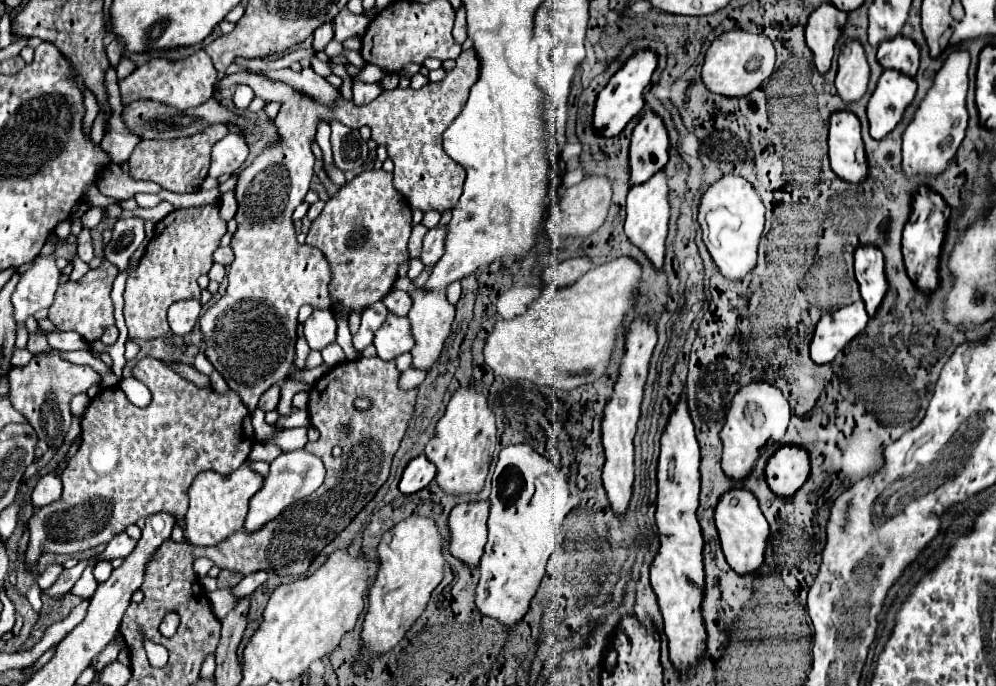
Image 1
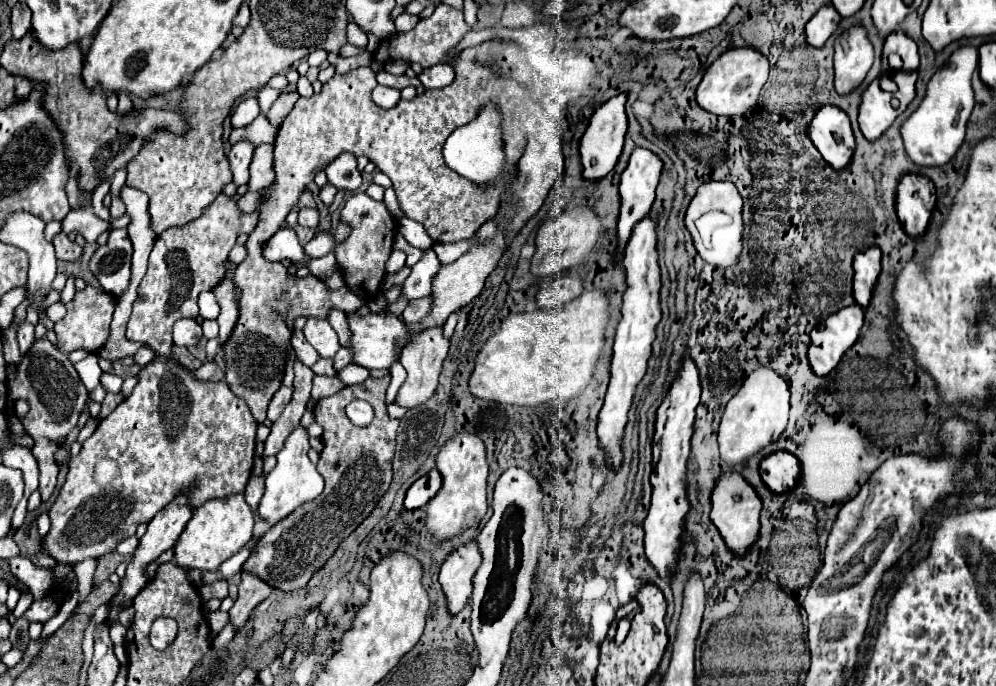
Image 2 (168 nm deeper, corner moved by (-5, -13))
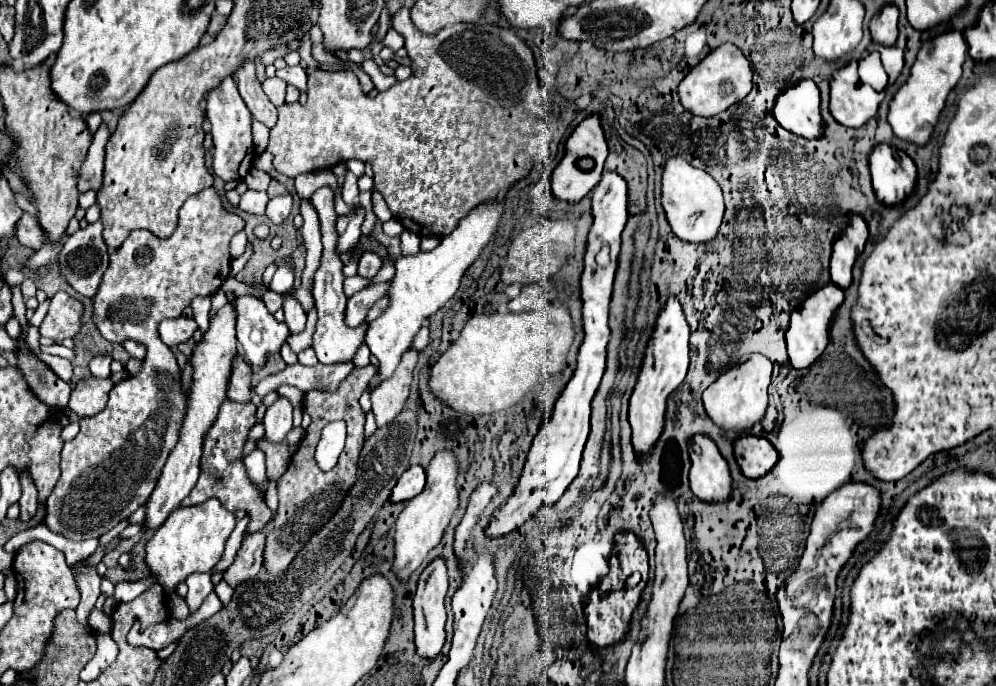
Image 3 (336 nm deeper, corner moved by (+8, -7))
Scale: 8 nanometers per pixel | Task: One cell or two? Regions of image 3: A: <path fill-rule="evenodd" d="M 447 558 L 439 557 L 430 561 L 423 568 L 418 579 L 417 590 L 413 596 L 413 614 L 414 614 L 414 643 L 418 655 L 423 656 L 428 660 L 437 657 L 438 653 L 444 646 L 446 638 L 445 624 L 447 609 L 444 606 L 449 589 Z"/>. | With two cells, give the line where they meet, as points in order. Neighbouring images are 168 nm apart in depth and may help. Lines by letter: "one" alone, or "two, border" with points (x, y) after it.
A: one

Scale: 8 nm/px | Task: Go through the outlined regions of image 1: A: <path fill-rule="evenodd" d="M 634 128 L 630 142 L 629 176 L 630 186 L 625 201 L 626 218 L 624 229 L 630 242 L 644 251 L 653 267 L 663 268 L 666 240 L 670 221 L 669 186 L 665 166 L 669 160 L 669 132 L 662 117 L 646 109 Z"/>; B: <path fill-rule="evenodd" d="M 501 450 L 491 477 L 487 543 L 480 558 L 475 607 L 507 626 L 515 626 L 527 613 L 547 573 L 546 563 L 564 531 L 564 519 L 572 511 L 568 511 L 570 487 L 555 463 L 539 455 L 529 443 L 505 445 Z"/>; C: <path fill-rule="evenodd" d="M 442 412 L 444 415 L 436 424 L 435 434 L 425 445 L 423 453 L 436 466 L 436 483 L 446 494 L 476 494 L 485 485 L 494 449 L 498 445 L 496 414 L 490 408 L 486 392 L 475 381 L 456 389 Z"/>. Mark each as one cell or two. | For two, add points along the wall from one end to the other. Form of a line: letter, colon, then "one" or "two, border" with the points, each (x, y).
A: two, border (663, 169), (652, 174), (644, 182), (631, 186)
B: one
C: one

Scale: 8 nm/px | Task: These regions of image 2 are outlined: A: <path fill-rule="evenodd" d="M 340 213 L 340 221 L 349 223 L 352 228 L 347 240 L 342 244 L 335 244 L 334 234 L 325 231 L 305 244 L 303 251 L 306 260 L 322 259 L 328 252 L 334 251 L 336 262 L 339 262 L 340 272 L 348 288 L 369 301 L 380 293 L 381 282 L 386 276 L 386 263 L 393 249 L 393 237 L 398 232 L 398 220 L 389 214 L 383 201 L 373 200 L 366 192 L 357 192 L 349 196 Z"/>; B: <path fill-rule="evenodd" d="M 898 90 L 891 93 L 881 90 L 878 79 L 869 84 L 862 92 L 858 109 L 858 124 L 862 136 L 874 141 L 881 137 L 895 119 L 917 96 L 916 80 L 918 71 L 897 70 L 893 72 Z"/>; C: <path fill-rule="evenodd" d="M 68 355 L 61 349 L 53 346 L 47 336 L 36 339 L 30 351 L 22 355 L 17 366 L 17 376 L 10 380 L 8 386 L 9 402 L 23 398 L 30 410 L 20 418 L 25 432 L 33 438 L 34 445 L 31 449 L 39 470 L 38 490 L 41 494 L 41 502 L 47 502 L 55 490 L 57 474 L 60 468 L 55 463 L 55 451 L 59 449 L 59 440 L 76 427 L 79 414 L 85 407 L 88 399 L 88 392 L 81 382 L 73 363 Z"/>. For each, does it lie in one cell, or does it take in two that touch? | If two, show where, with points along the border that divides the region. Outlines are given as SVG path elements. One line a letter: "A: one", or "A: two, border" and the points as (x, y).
A: one
B: one
C: one

